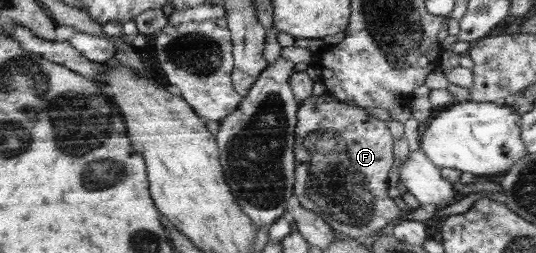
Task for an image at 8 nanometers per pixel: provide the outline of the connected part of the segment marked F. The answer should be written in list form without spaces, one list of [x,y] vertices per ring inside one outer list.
[[[328,93],[324,95],[310,95],[300,101],[297,110],[297,128],[295,129],[294,151],[297,155],[297,182],[294,185],[295,194],[300,205],[315,212],[323,221],[347,237],[373,236],[382,232],[390,220],[396,218],[412,219],[428,223],[431,217],[436,217],[439,208],[435,204],[420,205],[416,209],[404,212],[390,200],[388,188],[388,174],[394,164],[392,154],[392,134],[386,126],[386,121],[373,117],[367,109],[354,106]]]

